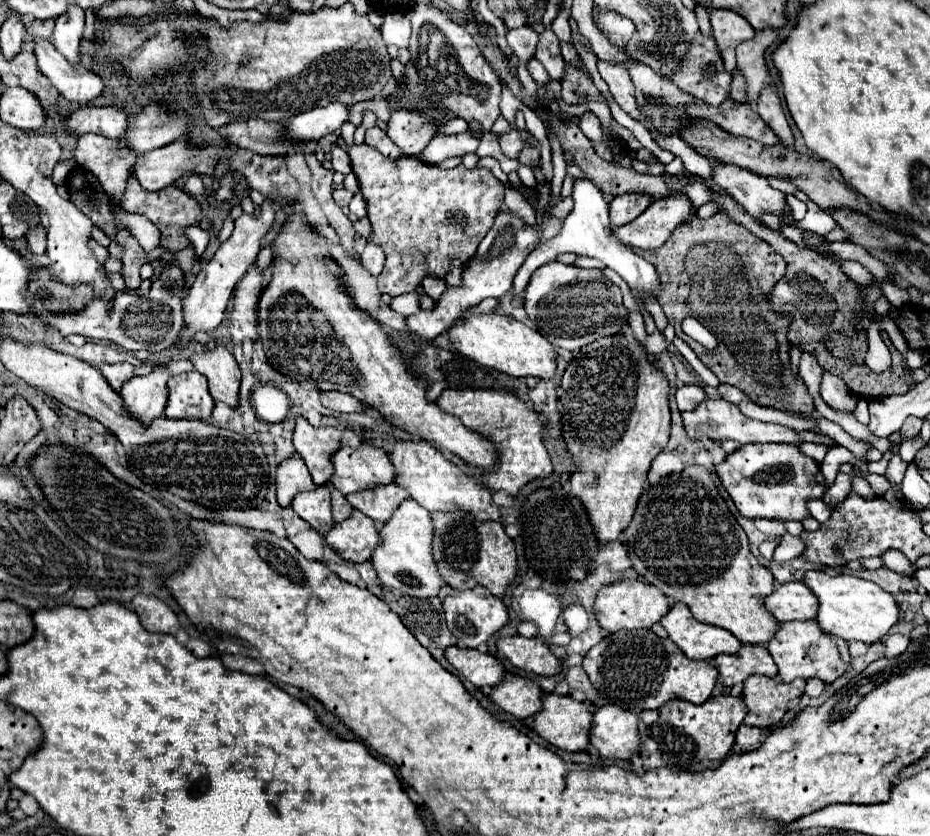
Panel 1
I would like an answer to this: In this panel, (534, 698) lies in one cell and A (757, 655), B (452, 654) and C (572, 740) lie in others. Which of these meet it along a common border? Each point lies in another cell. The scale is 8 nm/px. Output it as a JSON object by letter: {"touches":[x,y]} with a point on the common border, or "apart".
{"A":"apart","B":{"touches":[500,681]},"C":{"touches":[541,705]}}

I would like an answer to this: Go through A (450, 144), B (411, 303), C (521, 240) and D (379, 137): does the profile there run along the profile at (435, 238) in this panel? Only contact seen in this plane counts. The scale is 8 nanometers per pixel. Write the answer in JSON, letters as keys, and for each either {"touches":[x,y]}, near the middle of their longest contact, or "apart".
{"A":{"touches":[427,163]},"B":{"touches":[406,292]},"C":{"touches":[475,252]},"D":{"touches":[382,153]}}

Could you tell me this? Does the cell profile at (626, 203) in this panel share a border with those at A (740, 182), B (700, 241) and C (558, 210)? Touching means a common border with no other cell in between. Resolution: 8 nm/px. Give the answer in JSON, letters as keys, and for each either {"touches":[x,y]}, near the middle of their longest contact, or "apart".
{"A":"apart","B":"apart","C":"apart"}

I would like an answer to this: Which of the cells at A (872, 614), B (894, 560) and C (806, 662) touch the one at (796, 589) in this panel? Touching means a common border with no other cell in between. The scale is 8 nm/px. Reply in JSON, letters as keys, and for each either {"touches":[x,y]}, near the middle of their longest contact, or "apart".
{"A":{"touches":[814,596]},"B":"apart","C":{"touches":[796,619]}}

